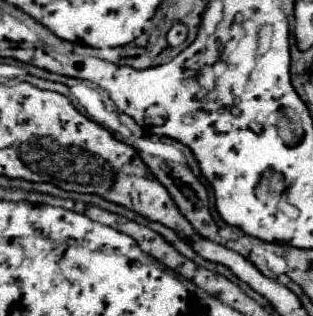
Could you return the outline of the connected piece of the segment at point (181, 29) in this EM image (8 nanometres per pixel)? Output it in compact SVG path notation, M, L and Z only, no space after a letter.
M173 23L173 27L167 31L167 43L169 45L181 45L187 39L187 27L183 23Z

